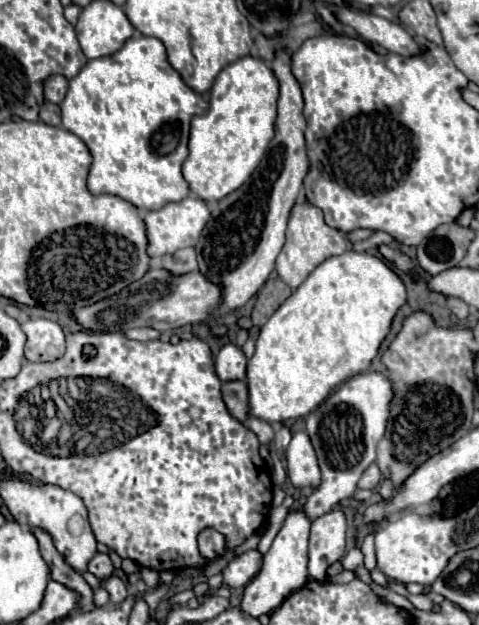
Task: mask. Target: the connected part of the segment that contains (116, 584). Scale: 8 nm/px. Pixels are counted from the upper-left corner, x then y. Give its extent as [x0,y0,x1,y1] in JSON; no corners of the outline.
[102,575,128,603]

